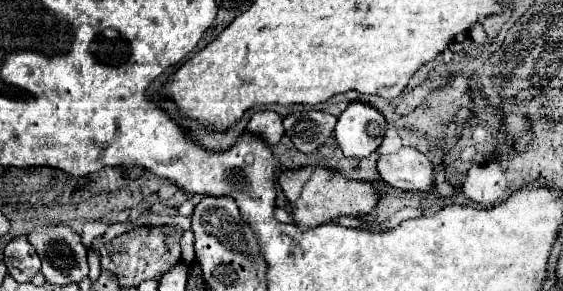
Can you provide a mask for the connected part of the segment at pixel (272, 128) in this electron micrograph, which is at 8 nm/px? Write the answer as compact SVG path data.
M258 111L250 117L248 121L248 127L246 127L250 133L254 135L260 135L264 137L270 145L276 145L280 139L282 139L282 117L278 113L272 113L272 111Z

